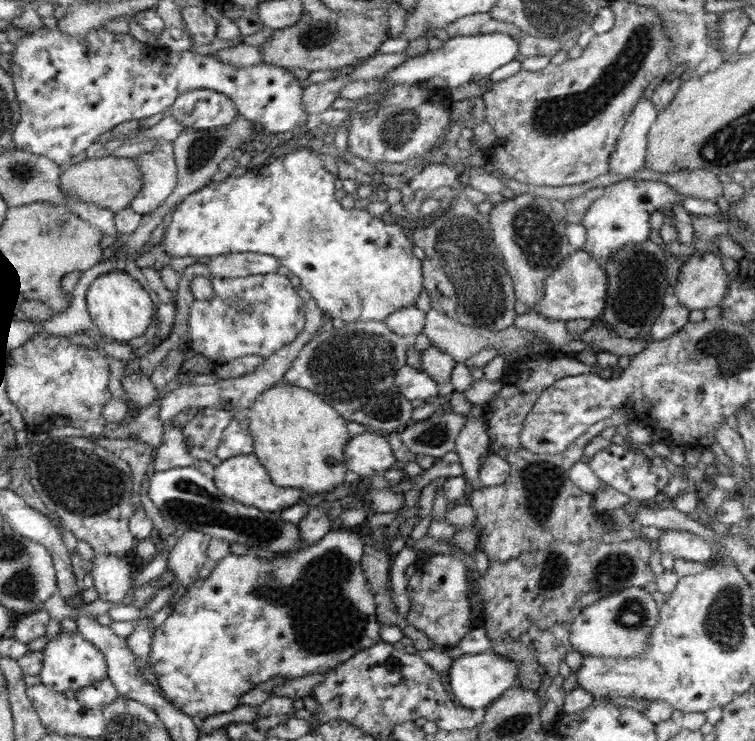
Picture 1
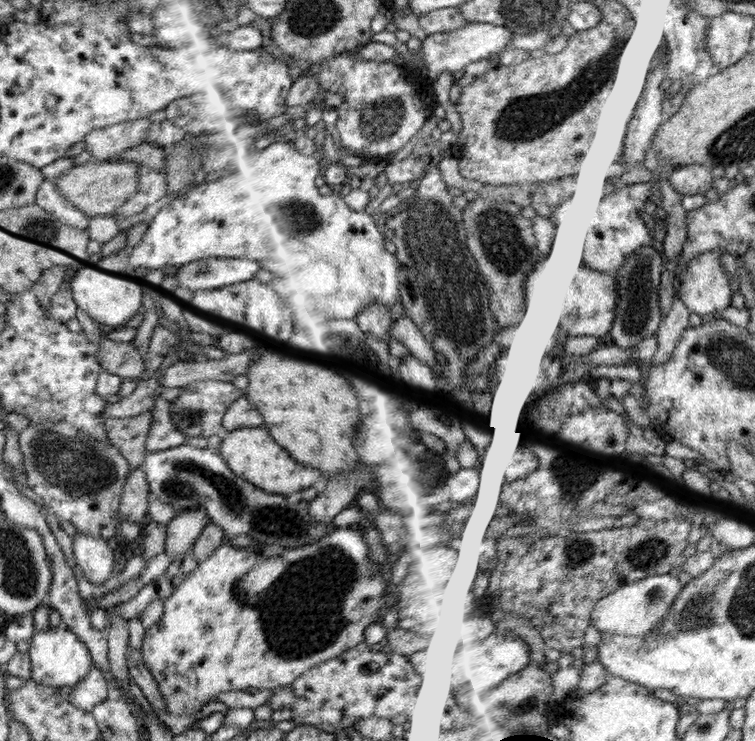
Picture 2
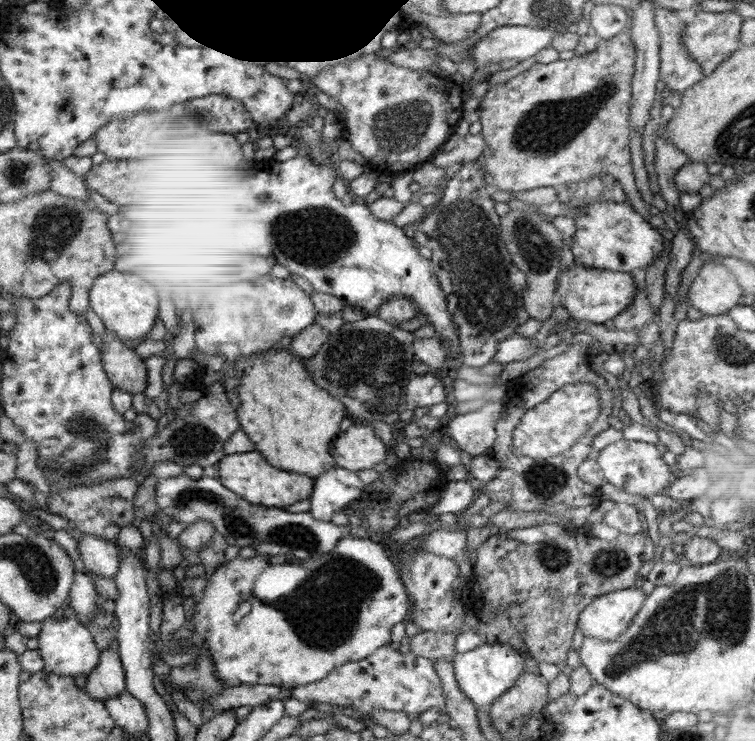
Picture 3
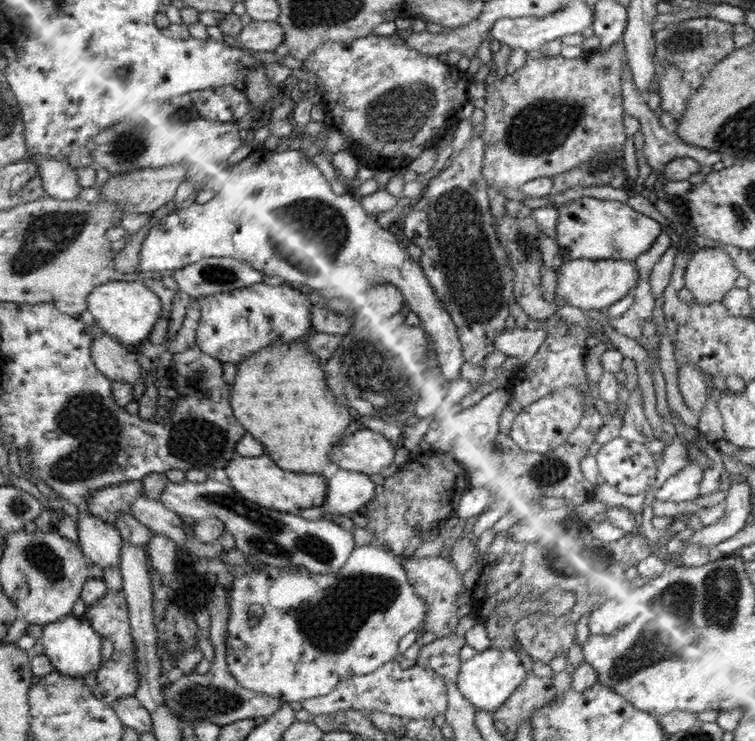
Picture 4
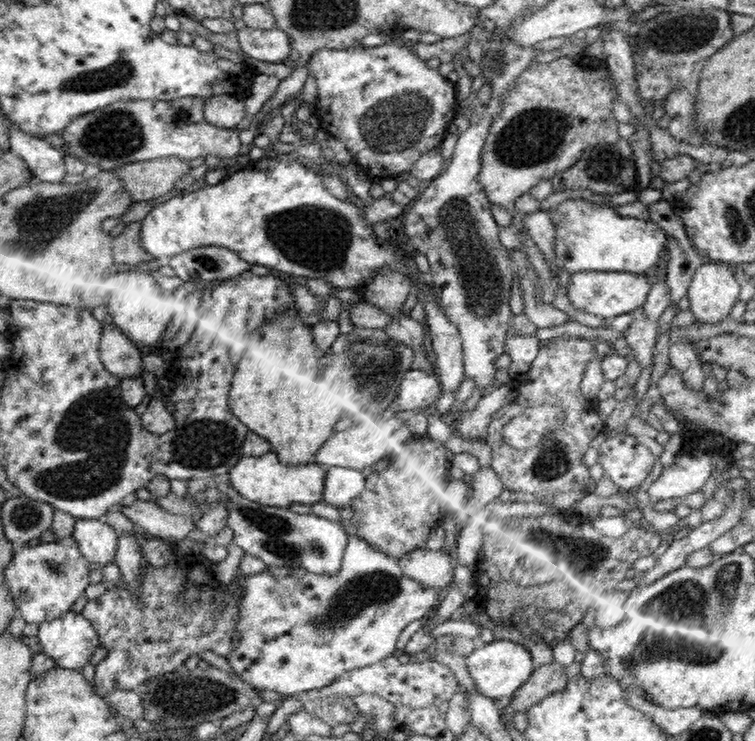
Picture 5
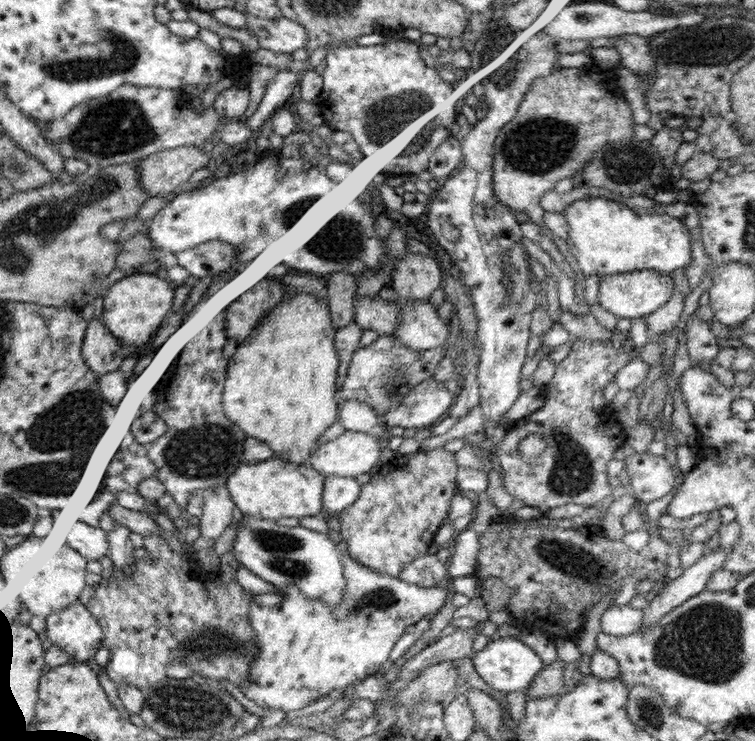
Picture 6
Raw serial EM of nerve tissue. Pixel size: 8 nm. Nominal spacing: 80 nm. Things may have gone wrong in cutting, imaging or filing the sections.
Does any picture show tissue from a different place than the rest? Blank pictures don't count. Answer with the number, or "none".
none

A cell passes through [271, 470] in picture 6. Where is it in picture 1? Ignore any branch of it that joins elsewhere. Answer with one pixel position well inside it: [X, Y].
[245, 479]

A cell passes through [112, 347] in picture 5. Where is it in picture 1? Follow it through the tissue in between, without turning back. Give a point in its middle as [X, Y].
[139, 387]

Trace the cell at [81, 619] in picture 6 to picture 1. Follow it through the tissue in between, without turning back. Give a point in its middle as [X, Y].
[71, 663]

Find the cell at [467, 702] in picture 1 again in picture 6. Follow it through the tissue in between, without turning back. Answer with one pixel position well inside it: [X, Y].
[507, 664]

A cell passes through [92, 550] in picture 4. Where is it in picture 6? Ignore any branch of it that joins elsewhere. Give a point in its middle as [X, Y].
[91, 542]

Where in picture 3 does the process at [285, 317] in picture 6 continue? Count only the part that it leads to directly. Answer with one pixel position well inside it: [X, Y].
[294, 422]

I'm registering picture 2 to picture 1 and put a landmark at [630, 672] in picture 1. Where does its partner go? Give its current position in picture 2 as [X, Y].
[651, 657]

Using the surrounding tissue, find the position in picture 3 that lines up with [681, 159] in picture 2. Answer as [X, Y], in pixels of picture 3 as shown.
[680, 160]

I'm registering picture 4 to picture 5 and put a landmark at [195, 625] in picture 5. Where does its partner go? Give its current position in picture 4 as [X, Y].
[199, 628]

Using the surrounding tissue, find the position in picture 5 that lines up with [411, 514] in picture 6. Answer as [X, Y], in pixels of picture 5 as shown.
[419, 502]

